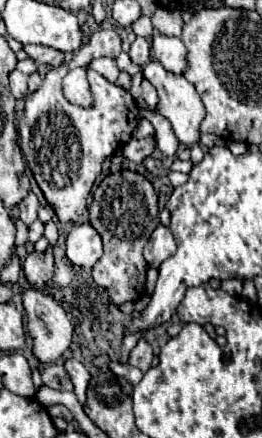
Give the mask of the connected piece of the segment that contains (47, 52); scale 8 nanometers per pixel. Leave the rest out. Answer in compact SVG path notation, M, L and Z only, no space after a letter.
M27 44L23 46L23 50L29 54L29 58L33 58L35 62L43 62L43 64L49 64L53 68L61 66L63 60L65 60L65 54L61 50L55 50L55 48L49 48L49 46L35 46L35 44Z

